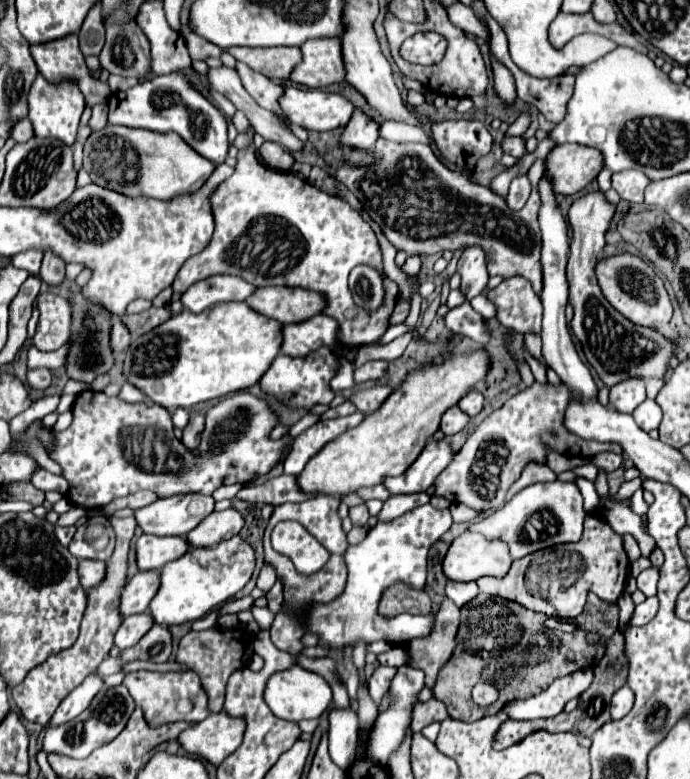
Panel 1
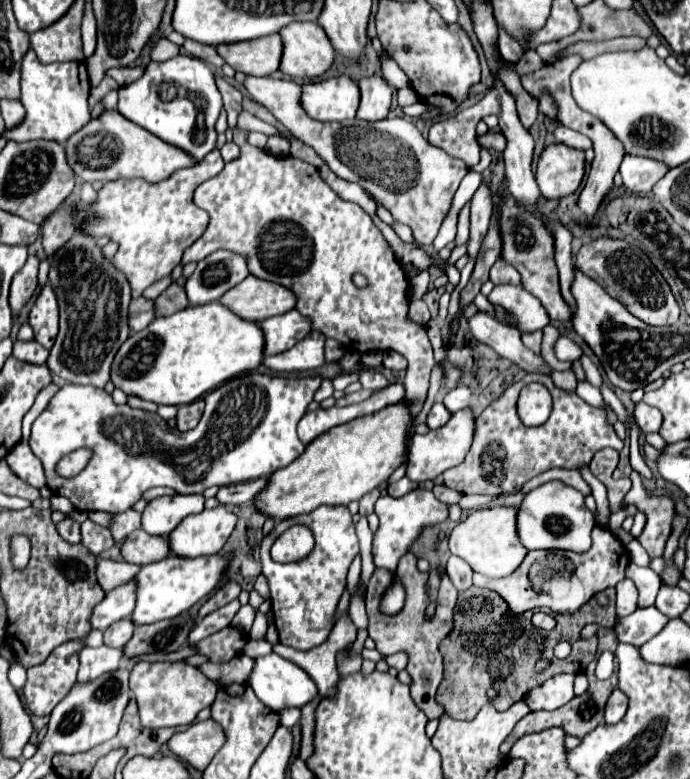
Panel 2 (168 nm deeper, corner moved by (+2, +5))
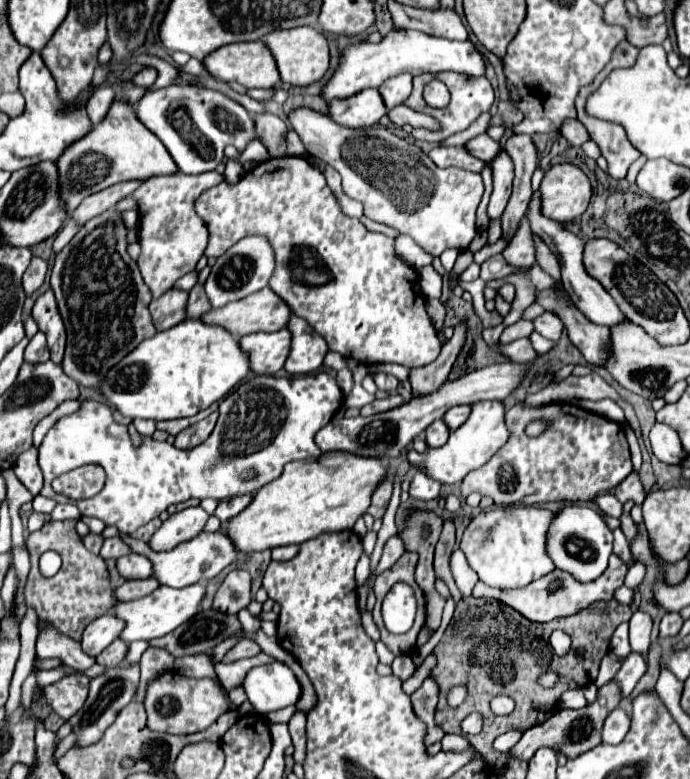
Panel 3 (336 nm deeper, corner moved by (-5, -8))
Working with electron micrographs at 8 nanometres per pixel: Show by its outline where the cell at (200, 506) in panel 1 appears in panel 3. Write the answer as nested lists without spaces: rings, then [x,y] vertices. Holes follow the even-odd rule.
[[[201,506],[177,512],[163,522],[163,526],[153,534],[153,538],[147,544],[155,552],[171,550],[177,544],[195,538],[203,530],[207,518],[209,514]]]

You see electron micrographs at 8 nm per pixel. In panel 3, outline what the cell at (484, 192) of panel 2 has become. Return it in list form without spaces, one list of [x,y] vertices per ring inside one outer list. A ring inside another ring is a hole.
[[[505,148],[499,150],[495,160],[491,162],[491,168],[493,168],[493,194],[491,194],[487,214],[489,214],[491,220],[495,220],[495,218],[499,218],[503,214],[503,210],[505,210],[507,202],[509,202],[513,176],[515,176],[513,160],[505,152]]]

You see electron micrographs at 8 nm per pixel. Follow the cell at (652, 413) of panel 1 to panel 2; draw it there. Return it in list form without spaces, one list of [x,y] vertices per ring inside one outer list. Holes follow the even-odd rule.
[[[638,403],[634,407],[634,419],[638,423],[638,427],[646,433],[646,431],[658,431],[660,423],[662,423],[662,413],[656,407],[650,407],[646,403]]]

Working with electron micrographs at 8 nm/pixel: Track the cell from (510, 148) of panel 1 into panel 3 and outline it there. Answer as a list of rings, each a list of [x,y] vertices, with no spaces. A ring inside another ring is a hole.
[[[485,132],[485,134],[479,134],[479,136],[471,138],[469,142],[465,142],[465,148],[469,150],[469,154],[473,154],[475,158],[479,158],[479,160],[489,164],[495,158],[495,154],[499,152],[501,146],[499,146],[499,142],[489,138],[487,132]]]

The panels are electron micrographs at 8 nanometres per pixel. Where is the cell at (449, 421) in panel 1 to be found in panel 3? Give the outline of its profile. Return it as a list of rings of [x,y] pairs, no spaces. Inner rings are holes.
[[[435,420],[427,430],[425,430],[425,442],[427,442],[427,446],[429,448],[439,448],[439,446],[443,446],[445,442],[447,442],[447,438],[449,438],[449,428],[445,426],[445,422],[443,420]]]

